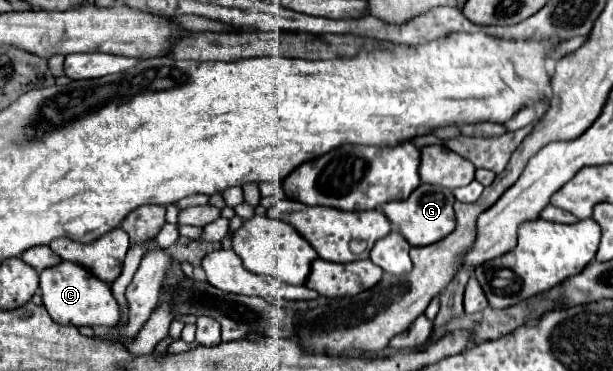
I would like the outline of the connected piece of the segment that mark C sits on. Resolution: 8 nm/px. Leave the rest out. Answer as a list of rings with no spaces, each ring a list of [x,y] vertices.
[[[60,262],[60,266],[52,266],[40,272],[40,290],[42,302],[48,314],[58,324],[72,324],[72,326],[116,326],[120,322],[120,308],[114,300],[110,286],[90,274],[86,268],[74,262]]]

